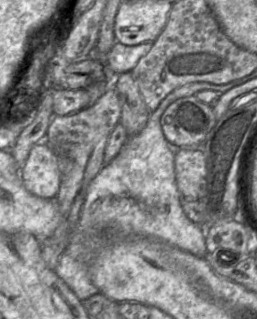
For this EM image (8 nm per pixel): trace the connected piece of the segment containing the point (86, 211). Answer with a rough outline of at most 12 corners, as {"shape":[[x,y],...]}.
{"shape":[[150,112],[91,181],[54,270],[81,302],[114,237],[157,238],[204,258],[182,209],[176,149]]}

